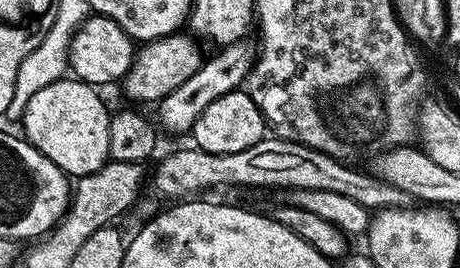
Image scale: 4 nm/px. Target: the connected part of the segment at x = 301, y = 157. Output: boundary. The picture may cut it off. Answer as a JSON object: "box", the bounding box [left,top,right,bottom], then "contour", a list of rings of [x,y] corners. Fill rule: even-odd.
{"box":[155,138,412,210],"contour":[[[264,138],[257,146],[249,146],[249,150],[238,154],[209,154],[194,146],[171,152],[155,168],[155,188],[163,196],[175,196],[171,198],[191,198],[206,193],[206,188],[219,187],[333,190],[333,194],[345,194],[345,198],[353,198],[353,202],[361,202],[369,210],[412,207],[411,196],[405,190],[397,190],[397,186],[389,186],[380,176],[359,168],[362,167],[335,160],[304,144]]]}

